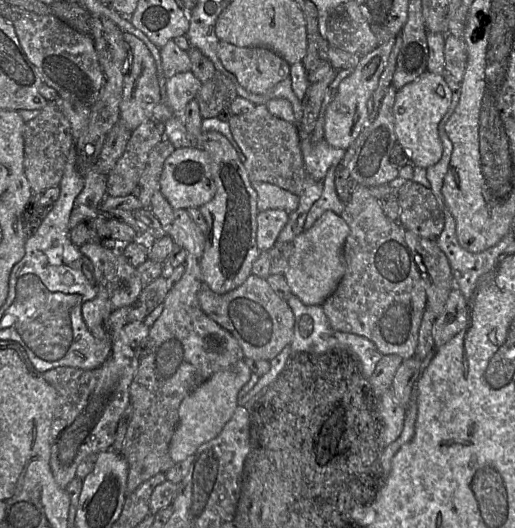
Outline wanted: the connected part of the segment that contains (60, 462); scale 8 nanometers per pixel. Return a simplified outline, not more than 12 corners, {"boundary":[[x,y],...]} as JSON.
{"boundary":[[129,307],[95,369],[42,373],[57,391],[50,468],[60,488],[112,450],[139,366]]}

